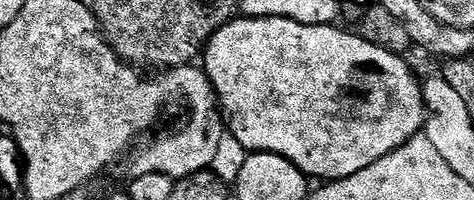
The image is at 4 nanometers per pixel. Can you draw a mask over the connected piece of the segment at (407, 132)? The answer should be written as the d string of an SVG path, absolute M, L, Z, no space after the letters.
M272 16L231 20L213 33L211 41L201 53L201 67L207 73L212 88L215 89L217 103L225 117L225 124L230 135L235 136L237 142L241 142L241 146L247 148L248 153L277 154L293 162L293 166L300 168L304 176L308 178L316 176L319 182L349 178L365 170L365 166L373 166L373 162L393 154L393 150L405 146L405 142L409 142L414 136L424 131L429 113L427 104L423 100L423 86L420 77L417 78L411 73L411 68L405 61L403 56L394 56L389 50L381 50L381 46L373 46L373 42L365 42L362 36L354 31L330 24L309 26L301 22L293 22L289 18L273 18Z

